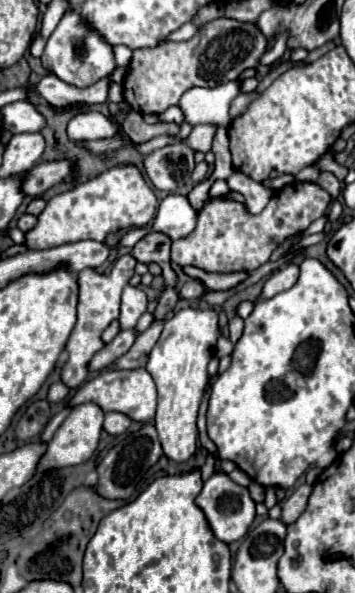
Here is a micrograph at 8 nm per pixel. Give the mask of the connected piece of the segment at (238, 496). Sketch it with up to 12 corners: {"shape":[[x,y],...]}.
{"shape":[[228,474],[210,476],[196,504],[220,542],[248,532],[256,504]]}

